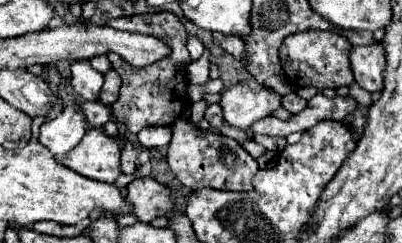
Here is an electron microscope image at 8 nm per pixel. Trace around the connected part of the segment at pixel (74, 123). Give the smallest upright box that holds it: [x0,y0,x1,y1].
[37,102,87,156]

